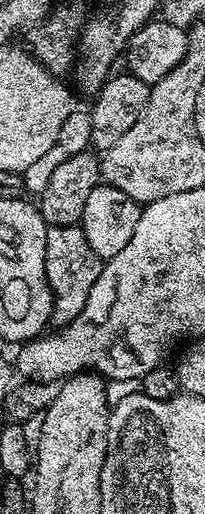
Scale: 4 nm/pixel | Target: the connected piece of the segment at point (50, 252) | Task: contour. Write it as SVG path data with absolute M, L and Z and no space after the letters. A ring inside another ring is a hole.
M48 226L45 237L45 271L55 302L55 308L51 311L51 323L57 325L56 328L66 327L75 320L77 313L81 313L81 309L85 309L85 301L89 301L89 289L93 289L103 265L104 260L99 259L89 245L89 237L85 237L82 226Z

